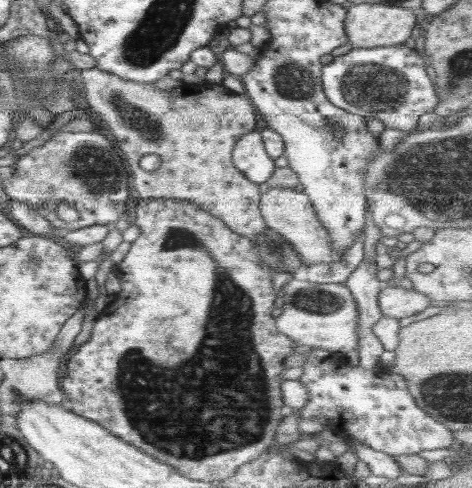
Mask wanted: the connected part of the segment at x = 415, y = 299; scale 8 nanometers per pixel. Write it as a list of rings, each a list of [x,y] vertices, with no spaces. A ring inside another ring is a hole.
[[[399,287],[381,289],[378,294],[378,305],[382,315],[393,318],[413,316],[434,304],[429,296],[416,291]]]

